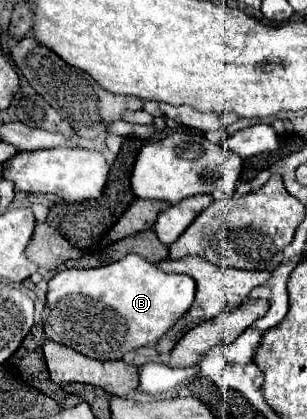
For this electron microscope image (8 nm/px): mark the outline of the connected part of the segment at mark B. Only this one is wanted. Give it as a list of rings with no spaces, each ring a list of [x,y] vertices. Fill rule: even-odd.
[[[137,254],[99,266],[67,268],[49,280],[43,330],[53,342],[69,346],[95,360],[119,360],[125,352],[155,344],[193,304],[195,280],[187,274],[167,274]]]

